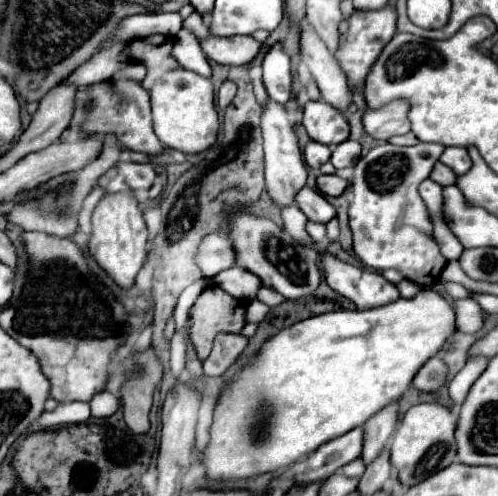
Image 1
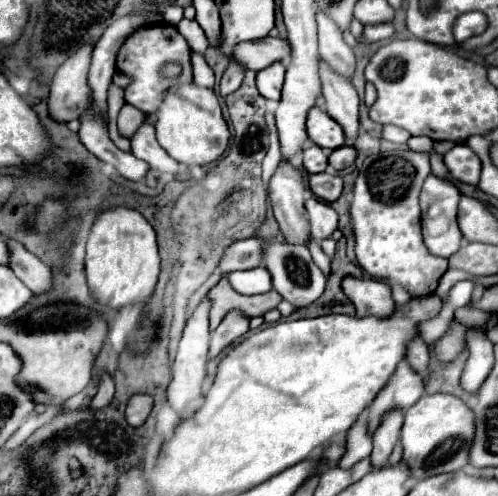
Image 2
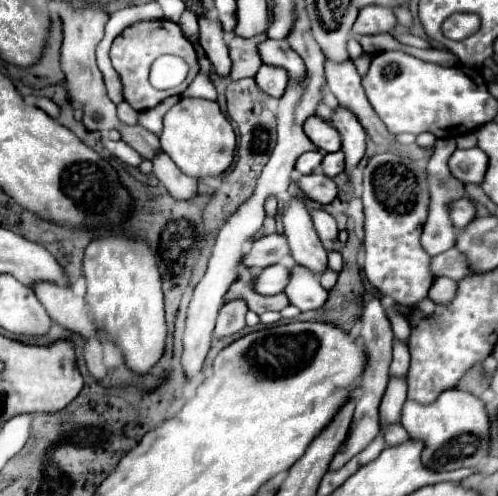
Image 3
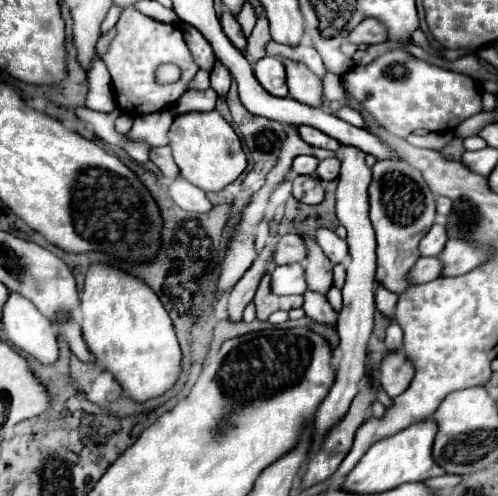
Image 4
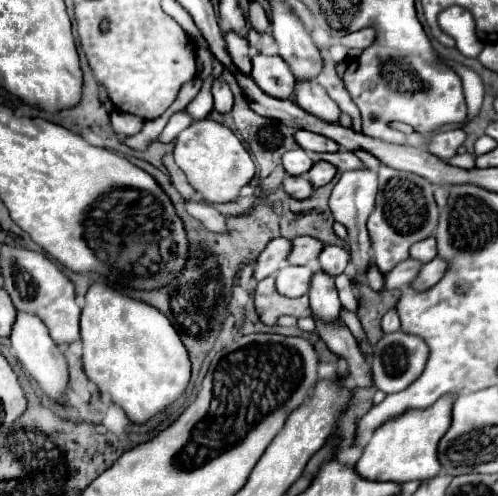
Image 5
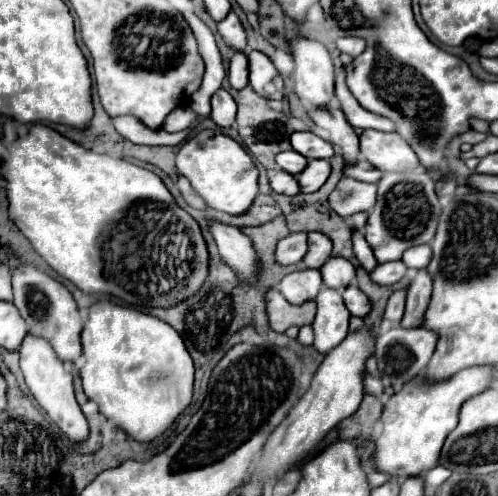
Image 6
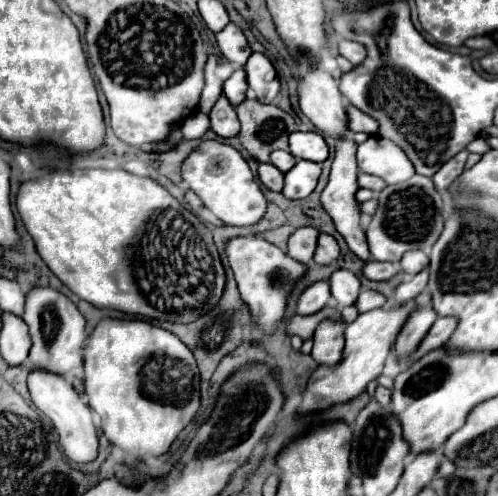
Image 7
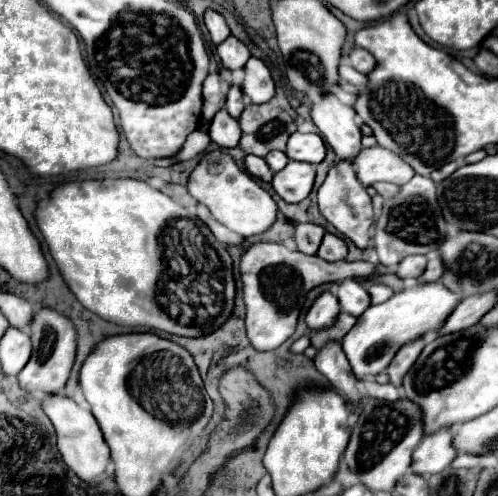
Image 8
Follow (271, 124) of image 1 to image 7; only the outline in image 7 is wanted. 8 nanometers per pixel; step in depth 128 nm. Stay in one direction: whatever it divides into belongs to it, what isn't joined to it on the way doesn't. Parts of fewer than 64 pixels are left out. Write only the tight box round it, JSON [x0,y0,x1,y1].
[310,320,346,366]

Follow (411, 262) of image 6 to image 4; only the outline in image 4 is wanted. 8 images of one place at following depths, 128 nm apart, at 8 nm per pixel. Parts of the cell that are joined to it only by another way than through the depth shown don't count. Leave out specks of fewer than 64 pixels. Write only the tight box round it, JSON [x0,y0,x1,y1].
[420,224,446,256]

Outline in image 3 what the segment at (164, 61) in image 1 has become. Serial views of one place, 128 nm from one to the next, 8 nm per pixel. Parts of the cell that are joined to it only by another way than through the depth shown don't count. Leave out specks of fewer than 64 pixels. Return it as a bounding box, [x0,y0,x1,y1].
[110,20,198,112]

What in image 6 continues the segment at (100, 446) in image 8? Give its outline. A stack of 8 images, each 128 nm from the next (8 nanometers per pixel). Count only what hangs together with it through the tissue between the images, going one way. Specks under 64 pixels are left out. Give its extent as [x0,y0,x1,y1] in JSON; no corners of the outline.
[18,334,90,444]

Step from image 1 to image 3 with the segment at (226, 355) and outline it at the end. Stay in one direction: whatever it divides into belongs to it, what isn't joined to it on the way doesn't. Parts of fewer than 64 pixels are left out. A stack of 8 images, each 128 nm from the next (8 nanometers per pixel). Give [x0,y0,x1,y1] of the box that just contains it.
[214,300,248,338]

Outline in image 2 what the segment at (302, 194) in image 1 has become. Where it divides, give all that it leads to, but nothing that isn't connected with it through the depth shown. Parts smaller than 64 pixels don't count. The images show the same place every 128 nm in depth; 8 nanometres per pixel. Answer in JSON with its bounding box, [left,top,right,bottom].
[306,196,338,242]

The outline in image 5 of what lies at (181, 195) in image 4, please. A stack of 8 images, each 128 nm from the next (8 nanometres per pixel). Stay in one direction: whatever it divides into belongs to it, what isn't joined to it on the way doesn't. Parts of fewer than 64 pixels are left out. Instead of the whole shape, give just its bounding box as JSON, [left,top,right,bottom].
[186,200,226,232]

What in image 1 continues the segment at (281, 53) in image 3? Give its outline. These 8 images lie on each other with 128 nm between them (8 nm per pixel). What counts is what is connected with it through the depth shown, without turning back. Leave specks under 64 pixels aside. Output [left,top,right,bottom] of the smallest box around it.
[200,36,262,66]

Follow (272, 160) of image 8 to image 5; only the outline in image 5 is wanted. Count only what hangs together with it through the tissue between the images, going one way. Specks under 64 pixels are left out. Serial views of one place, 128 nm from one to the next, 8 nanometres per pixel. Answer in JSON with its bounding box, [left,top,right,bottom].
[282,150,312,176]

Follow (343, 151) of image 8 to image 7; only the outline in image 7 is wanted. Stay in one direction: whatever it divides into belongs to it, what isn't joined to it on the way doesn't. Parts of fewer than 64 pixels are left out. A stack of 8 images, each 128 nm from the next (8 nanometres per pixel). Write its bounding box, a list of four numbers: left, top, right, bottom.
[298,64,348,138]

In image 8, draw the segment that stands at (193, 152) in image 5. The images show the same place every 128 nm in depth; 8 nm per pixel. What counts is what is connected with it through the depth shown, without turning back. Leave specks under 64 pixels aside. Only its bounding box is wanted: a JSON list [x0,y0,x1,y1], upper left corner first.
[188,150,278,238]

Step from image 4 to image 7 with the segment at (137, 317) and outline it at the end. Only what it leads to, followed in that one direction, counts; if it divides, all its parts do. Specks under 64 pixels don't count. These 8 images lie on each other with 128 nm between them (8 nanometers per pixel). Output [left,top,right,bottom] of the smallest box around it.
[86,320,200,468]

